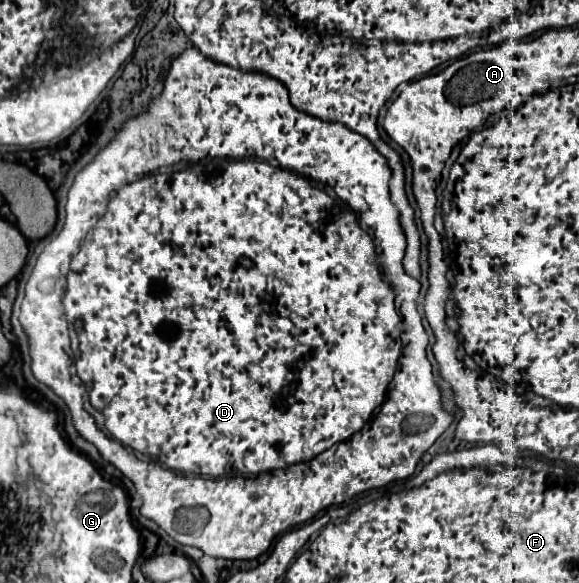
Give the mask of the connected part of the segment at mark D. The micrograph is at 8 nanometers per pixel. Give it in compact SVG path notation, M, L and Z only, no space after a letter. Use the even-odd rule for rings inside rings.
M189 47L189 49L185 49L185 53L181 53L179 57L175 57L175 61L171 63L171 69L169 69L169 73L167 73L167 77L165 77L165 83L163 83L163 91L161 91L161 95L157 95L157 97L153 97L151 101L149 101L149 107L147 107L147 111L141 111L139 115L133 115L133 117L129 117L123 125L121 125L121 129L117 131L117 135L95 155L95 159L91 161L91 163L87 163L79 173L77 173L77 177L75 177L75 181L73 181L73 185L71 185L71 189L69 189L69 199L67 199L67 217L65 217L65 225L63 225L63 229L61 229L61 233L51 241L51 243L47 243L45 245L45 249L43 249L43 253L37 257L37 263L35 263L35 267L33 267L33 273L31 273L31 277L29 277L29 281L27 281L27 285L25 285L25 299L23 299L23 303L21 303L21 315L19 315L19 321L21 321L21 327L23 327L23 331L25 331L25 335L27 335L27 339L29 339L29 355L31 355L31 371L33 371L33 377L39 381L39 383L43 383L43 385L47 385L49 389L53 389L53 393L57 395L57 397L61 397L63 399L63 403L67 405L67 409L71 411L71 419L73 419L73 425L75 425L75 429L79 431L79 435L83 437L83 439L87 439L91 445L95 445L97 449L99 449L99 453L101 453L101 457L107 461L107 463L111 463L115 469L119 469L133 485L135 485L135 489L137 489L137 493L141 495L141 515L143 517L147 517L147 519L151 519L151 521L155 521L163 531L167 531L167 535L171 535L177 543L181 543L181 545L191 545L191 547L197 547L197 549L201 549L203 553L207 553L209 557L215 557L215 559L231 559L231 561L251 561L251 559L255 559L255 557L259 557L261 553L265 553L269 547L271 547L271 543L275 541L275 537L277 535L281 535L281 533L285 533L287 529L291 529L291 527L295 527L295 525L301 525L301 523L305 523L305 521L309 521L309 519L313 519L317 513L321 513L323 509L327 509L327 507L331 507L331 505L341 505L343 501L347 501L347 499L351 499L353 495L357 495L357 493L363 493L363 491L367 491L367 489L375 489L379 487L383 487L387 485L387 483L391 483L393 481L397 481L397 479L405 479L405 477L409 477L409 475L413 475L413 471L415 471L415 467L417 467L417 463L419 463L419 459L421 459L421 455L437 441L437 437L451 425L451 421L453 421L453 413L451 411L447 411L447 409L443 409L443 403L441 403L441 389L439 389L439 385L435 383L435 377L433 377L433 367L431 367L431 361L427 359L427 345L429 345L429 335L427 335L427 331L425 331L425 327L423 327L423 317L421 317L421 313L419 313L419 309L417 309L417 303L419 303L419 291L421 291L421 283L417 281L417 279L413 279L413 277L409 277L407 273L405 273L405 269L403 269L403 257L405 257L405 247L407 247L407 241L405 241L405 233L403 233L403 227L401 227L401 223L399 223L399 211L397 211L397 207L393 205L393 201L391 201L391 195L389 195L389 179L391 179L391 169L389 169L389 165L387 165L387 159L375 149L375 145L371 145L371 141L367 141L365 137L361 137L359 133L355 133L355 131L351 131L351 129L347 129L345 125L339 125L339 123L329 123L329 121L319 121L317 117L311 117L311 115L307 115L307 113L299 113L293 105L291 105L291 101L289 101L289 93L287 93L287 87L281 83L281 81L275 81L273 77L265 77L265 73L247 73L247 71L241 71L241 69L235 69L235 67L227 67L227 65L223 65L223 63L217 63L217 61L213 61L213 59L209 59L209 57L205 57L197 47ZM257 159L277 159L279 161L279 165L281 167L285 167L285 169L279 169L279 167L273 167L273 165L269 165L267 161L257 161ZM179 163L191 163L191 165L187 165L185 169L179 169L179 171L169 171L169 173L155 173L155 171L159 171L159 169L163 169L163 167L173 167L173 165L179 165ZM315 183L327 183L327 185L331 185L333 189L335 189L335 193L343 199L333 199L329 193L325 193L321 187L317 187ZM389 383L395 383L395 387L389 391L389 395L387 395L387 387L389 387ZM87 395L89 395L89 403L97 409L97 411L101 411L101 415L105 417L105 423L103 423L103 427L105 427L105 431L113 437L113 439L117 439L119 443L115 443L111 437L107 437L107 433L103 431L103 429L99 429L97 427L97 423L93 421L93 417L83 409L83 401L87 399ZM379 407L379 413L375 415L375 419L373 421L369 421L371 419L371 415L373 415L373 411ZM125 447L131 447L133 451L139 451L139 453L145 453L145 455L149 455L153 461L157 461L157 463L153 463L153 461L141 461L141 459L137 459L135 455L129 455L129 451L125 449Z

